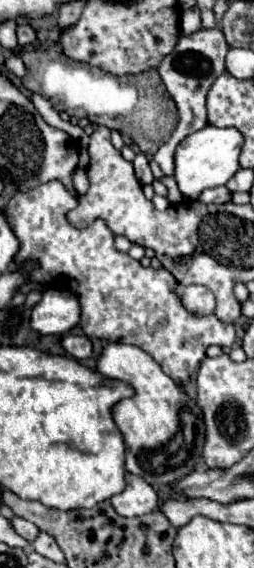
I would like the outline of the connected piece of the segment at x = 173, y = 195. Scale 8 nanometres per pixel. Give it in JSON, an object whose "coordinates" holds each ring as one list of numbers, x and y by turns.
{"coordinates":[[165,177,165,179,161,179,161,183,167,187,167,199,169,199,171,203,177,203,177,201,181,201,181,193,179,193,179,189,177,189,177,183,173,181,173,177]]}

